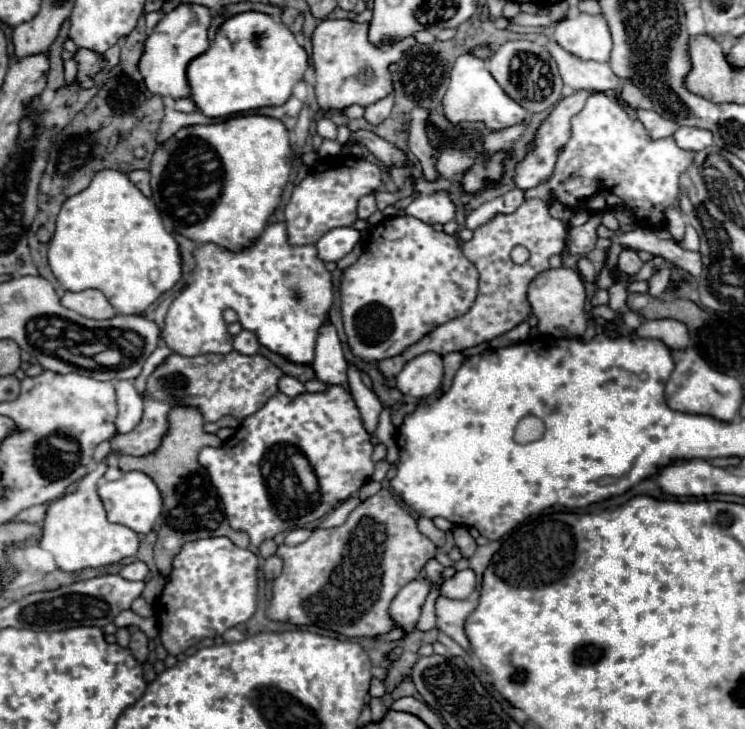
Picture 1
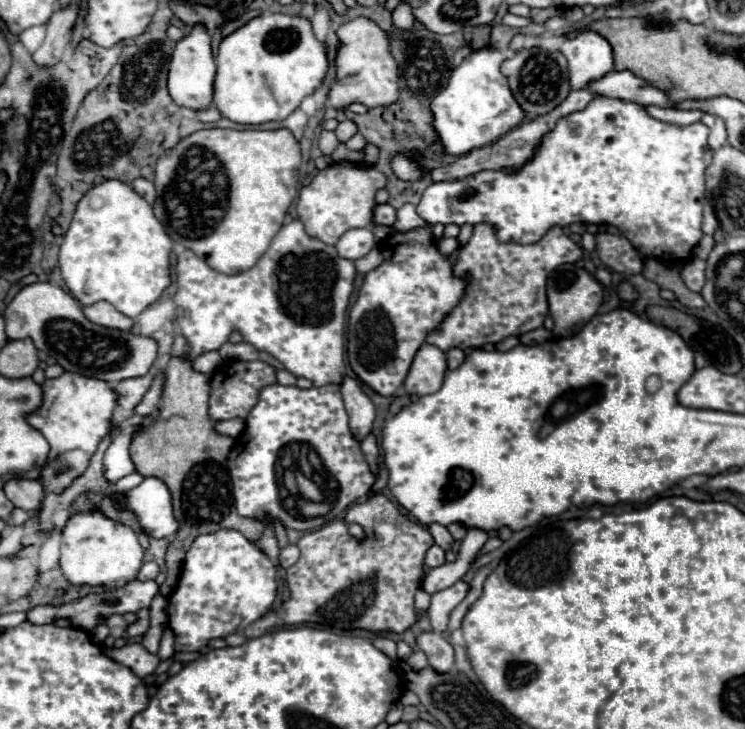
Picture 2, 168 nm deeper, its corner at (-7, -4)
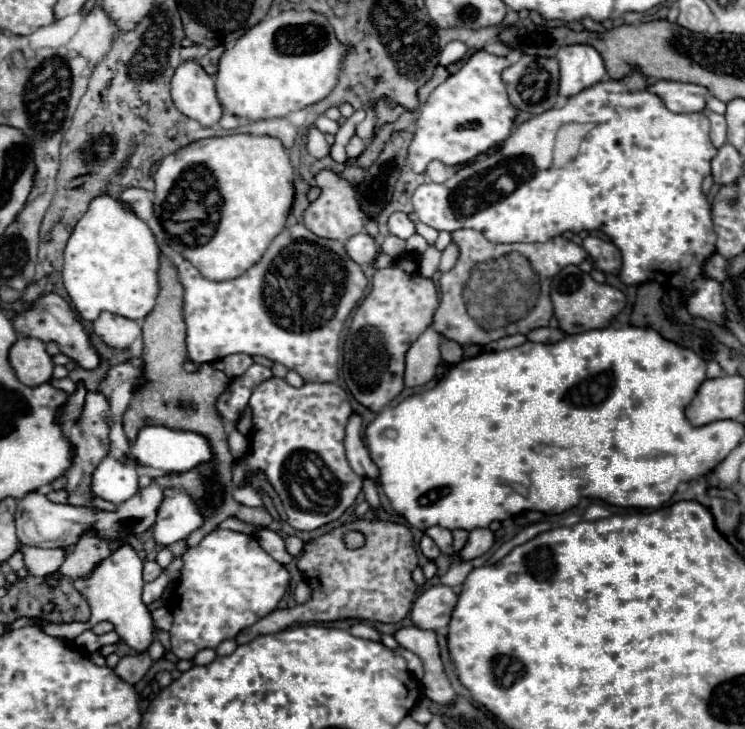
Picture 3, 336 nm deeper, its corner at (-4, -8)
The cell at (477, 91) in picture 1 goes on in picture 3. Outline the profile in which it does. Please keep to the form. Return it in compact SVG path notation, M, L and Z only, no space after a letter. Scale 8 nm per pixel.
M476 51L458 73L450 75L430 93L428 101L418 111L416 133L408 149L408 165L416 173L424 173L426 165L434 159L450 167L466 163L476 155L502 145L506 137L510 137L516 109L510 105L500 77L508 65L506 57Z

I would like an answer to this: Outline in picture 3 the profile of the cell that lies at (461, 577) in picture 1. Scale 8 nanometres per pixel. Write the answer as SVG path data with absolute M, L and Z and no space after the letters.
M448 585L430 587L422 591L422 595L414 601L410 619L420 629L438 631L450 623L456 601L458 601L456 589Z

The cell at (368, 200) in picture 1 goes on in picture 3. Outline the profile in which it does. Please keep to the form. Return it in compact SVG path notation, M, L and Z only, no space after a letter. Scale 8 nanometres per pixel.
M392 213L388 219L388 231L400 239L408 239L416 233L414 223L408 219L406 213Z

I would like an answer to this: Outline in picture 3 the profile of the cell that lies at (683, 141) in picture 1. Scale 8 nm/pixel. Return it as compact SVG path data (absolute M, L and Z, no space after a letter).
M708 113L710 119L710 141L718 149L726 143L726 119L718 113Z

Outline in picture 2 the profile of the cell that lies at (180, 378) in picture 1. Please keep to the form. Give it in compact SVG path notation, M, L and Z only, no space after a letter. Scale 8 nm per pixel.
M233 361L221 367L219 371L215 371L211 379L211 407L209 407L211 419L213 421L223 421L223 419L233 419L233 417L245 419L247 413L257 403L259 389L263 389L265 385L273 385L275 381L277 381L275 369L263 361L251 361L251 363Z

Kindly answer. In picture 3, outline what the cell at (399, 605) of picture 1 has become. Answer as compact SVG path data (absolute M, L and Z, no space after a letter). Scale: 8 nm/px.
M472 529L464 549L458 553L462 561L470 561L482 557L494 545L494 533L490 529Z

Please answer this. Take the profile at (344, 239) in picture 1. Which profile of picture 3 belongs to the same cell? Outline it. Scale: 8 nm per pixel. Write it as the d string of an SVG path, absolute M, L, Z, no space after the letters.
M358 233L358 235L350 237L350 241L344 243L344 249L346 249L348 257L358 265L372 263L376 257L376 243L366 233Z

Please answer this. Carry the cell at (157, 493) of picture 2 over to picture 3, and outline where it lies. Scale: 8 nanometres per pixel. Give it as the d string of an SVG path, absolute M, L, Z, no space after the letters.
M164 489L164 499L156 511L156 523L152 527L154 541L160 545L172 545L186 539L202 525L202 513L198 505L178 489Z

